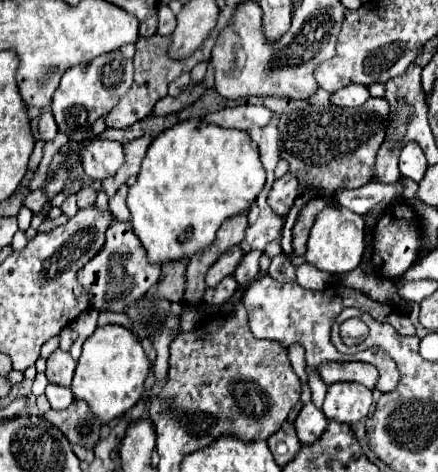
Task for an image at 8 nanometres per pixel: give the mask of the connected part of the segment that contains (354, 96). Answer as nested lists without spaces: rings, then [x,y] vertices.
[[[351,85],[351,87],[343,87],[339,91],[335,91],[331,95],[333,105],[339,107],[361,107],[367,99],[369,99],[369,89],[363,85]]]

